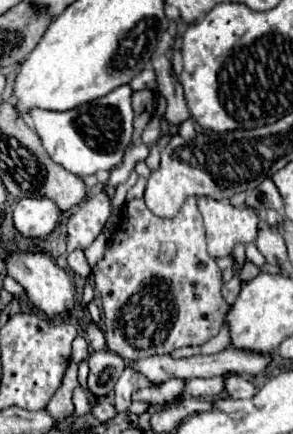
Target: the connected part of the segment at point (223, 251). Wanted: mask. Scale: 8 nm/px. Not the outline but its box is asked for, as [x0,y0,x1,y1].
[198,199,258,259]

